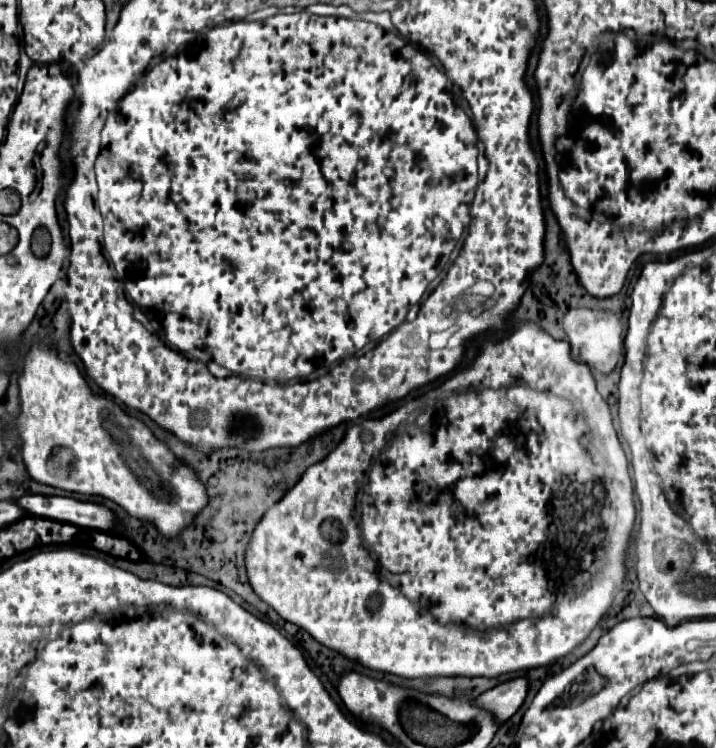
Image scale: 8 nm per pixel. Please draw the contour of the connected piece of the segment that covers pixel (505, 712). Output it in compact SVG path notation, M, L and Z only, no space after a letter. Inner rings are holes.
M516 677L482 693L478 697L478 703L490 709L496 717L500 717L500 721L506 721L520 709L520 705L526 699L526 693L528 693L528 679Z

